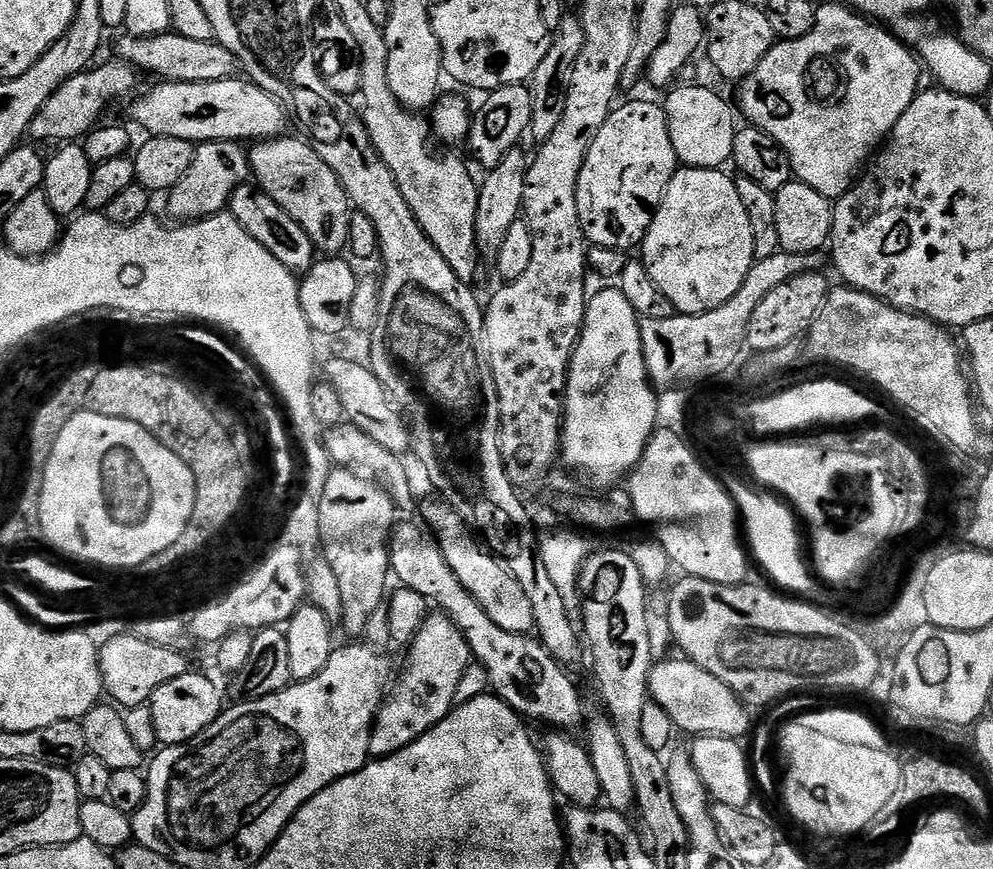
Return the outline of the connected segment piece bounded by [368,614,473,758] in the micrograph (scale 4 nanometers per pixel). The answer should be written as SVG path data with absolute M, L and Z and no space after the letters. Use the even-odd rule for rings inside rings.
M430 614L424 619L424 625L407 645L406 652L404 669L401 672L399 669L398 679L389 687L384 703L376 712L376 721L372 723L369 757L394 754L438 726L452 711L454 690L458 690L462 674L473 663L466 638L452 619L443 614Z

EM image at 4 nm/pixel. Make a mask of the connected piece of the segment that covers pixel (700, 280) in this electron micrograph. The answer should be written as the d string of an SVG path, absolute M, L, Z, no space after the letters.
M677 167L672 180L666 186L663 198L660 199L659 206L652 213L652 221L648 227L647 234L644 235L642 259L646 270L650 274L650 278L654 278L654 286L658 286L658 290L662 290L662 294L666 294L666 298L670 298L670 302L674 302L676 311L681 316L706 314L710 310L718 310L718 306L730 302L730 298L734 298L734 294L738 294L738 289L742 287L742 282L746 282L746 274L750 274L752 265L757 261L754 254L754 230L750 230L750 217L746 215L746 210L742 207L742 202L738 198L735 179L731 175L728 177L726 173L727 171L719 168Z

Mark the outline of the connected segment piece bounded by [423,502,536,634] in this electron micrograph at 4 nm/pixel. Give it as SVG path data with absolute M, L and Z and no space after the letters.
M435 503L425 506L423 523L434 533L446 558L446 566L454 570L454 578L466 586L468 593L480 603L482 610L486 610L486 615L497 626L502 626L502 630L531 633L536 627L534 610L530 610L530 601L526 599L526 594L522 594L522 586L514 582L514 574L510 574L510 570L506 570L475 535L466 531L464 521L447 504Z

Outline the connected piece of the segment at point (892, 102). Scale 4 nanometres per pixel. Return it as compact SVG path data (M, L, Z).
M821 3L816 9L814 30L810 30L810 34L773 44L766 58L762 58L756 69L738 84L739 115L743 119L745 116L751 127L770 134L770 138L786 150L793 177L799 183L810 186L810 190L818 190L818 194L833 202L848 193L861 171L860 164L867 165L873 159L874 153L894 130L898 118L906 114L906 106L914 102L922 88L922 65L915 51L896 39L887 27L840 4Z

